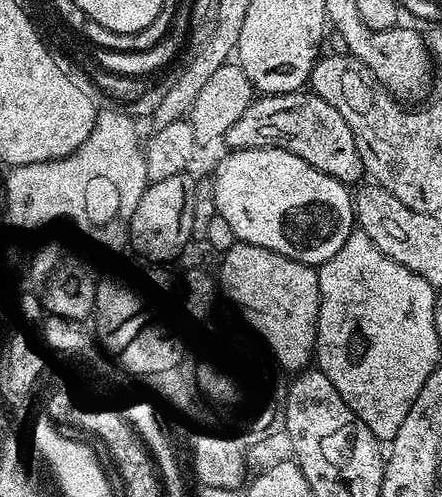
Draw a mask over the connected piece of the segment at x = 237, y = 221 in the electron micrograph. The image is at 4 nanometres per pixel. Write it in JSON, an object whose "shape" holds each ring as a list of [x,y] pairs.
{"shape":[[[281,147],[232,149],[225,154],[213,177],[216,208],[218,214],[229,220],[238,241],[269,248],[312,268],[325,265],[341,252],[345,240],[349,240],[357,226],[353,194],[346,185]]]}

